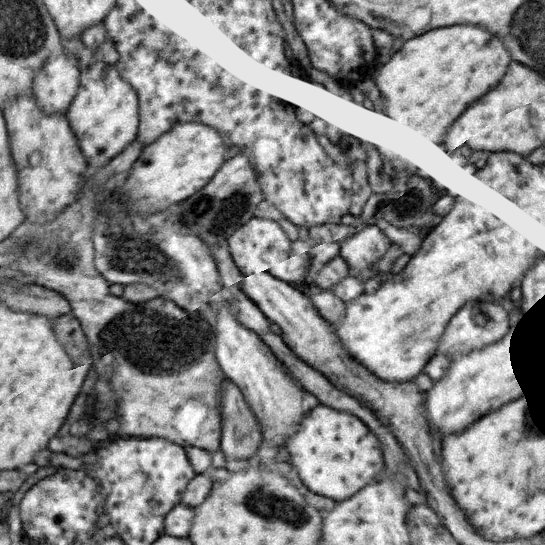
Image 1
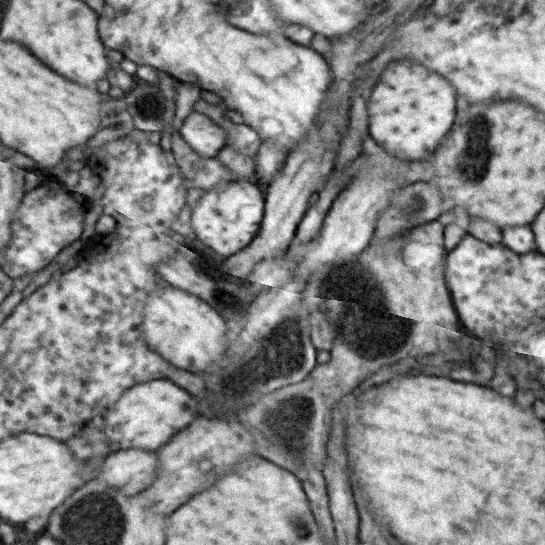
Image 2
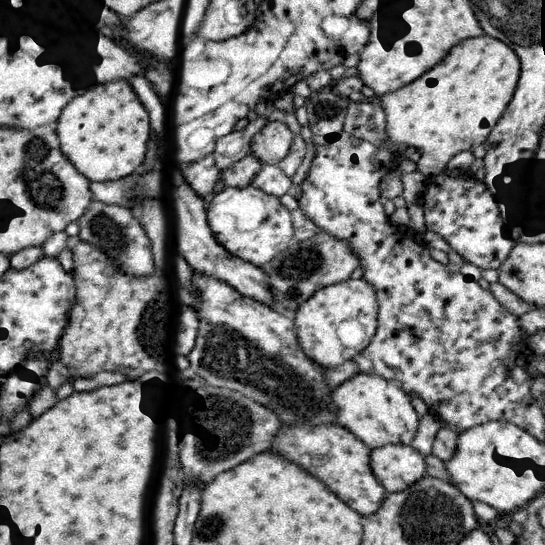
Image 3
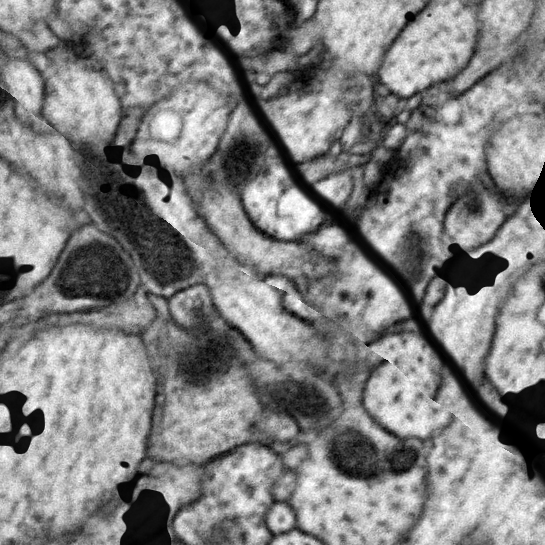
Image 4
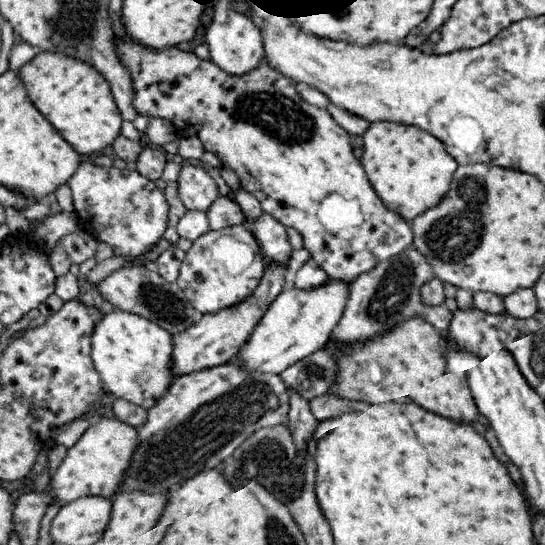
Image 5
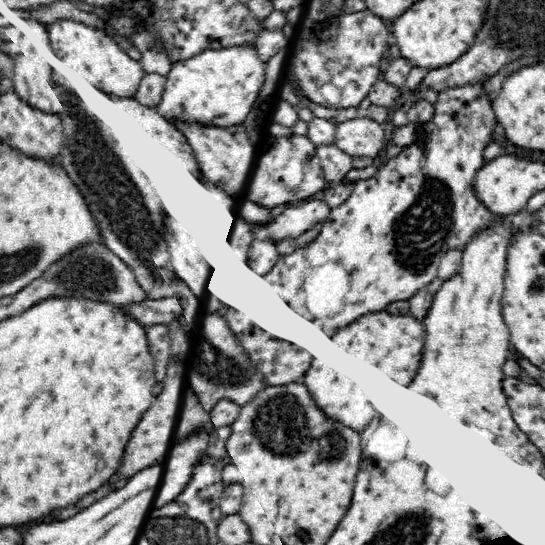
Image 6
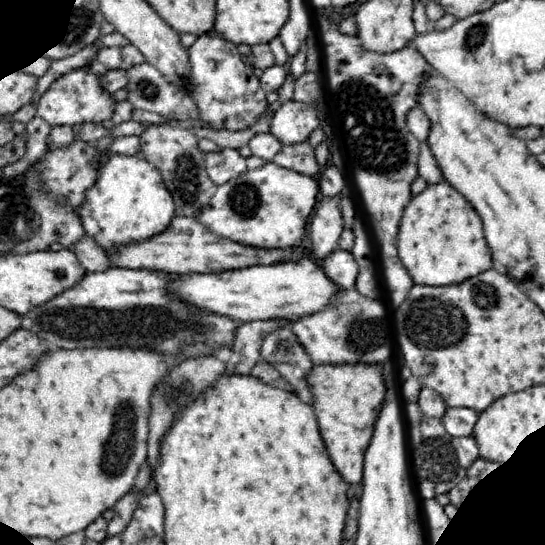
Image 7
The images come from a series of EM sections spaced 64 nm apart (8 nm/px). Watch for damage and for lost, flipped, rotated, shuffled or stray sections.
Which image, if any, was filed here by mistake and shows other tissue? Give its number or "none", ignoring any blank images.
none

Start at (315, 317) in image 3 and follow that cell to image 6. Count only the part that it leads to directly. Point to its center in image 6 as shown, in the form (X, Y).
(215, 90)

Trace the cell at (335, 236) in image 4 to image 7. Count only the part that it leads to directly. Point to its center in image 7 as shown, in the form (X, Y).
(325, 228)

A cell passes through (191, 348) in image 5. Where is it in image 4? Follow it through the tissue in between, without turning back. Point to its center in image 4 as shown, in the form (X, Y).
(223, 214)

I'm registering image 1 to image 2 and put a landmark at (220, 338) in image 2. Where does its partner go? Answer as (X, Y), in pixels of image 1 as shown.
(163, 194)

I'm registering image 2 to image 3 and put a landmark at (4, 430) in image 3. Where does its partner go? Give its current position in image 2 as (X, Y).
(539, 415)

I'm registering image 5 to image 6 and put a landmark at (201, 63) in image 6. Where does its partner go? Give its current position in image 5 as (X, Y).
(97, 361)

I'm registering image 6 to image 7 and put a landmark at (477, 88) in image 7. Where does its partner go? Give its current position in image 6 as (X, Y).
(514, 288)

